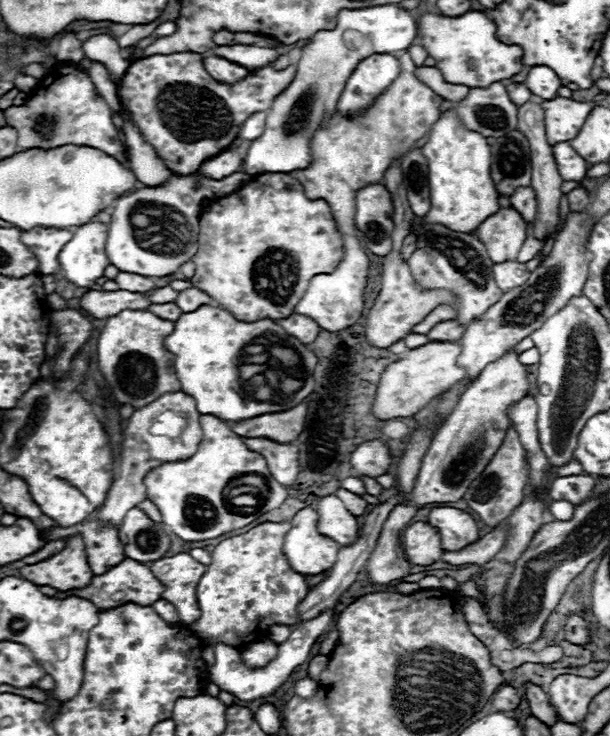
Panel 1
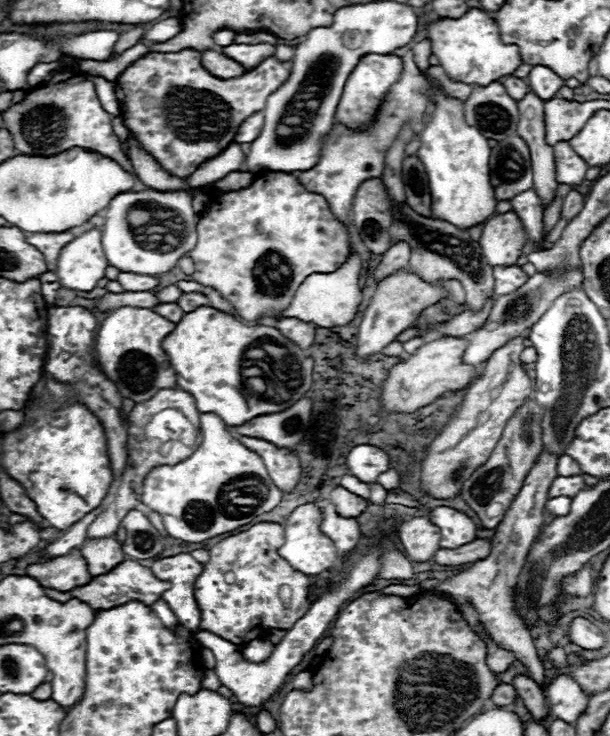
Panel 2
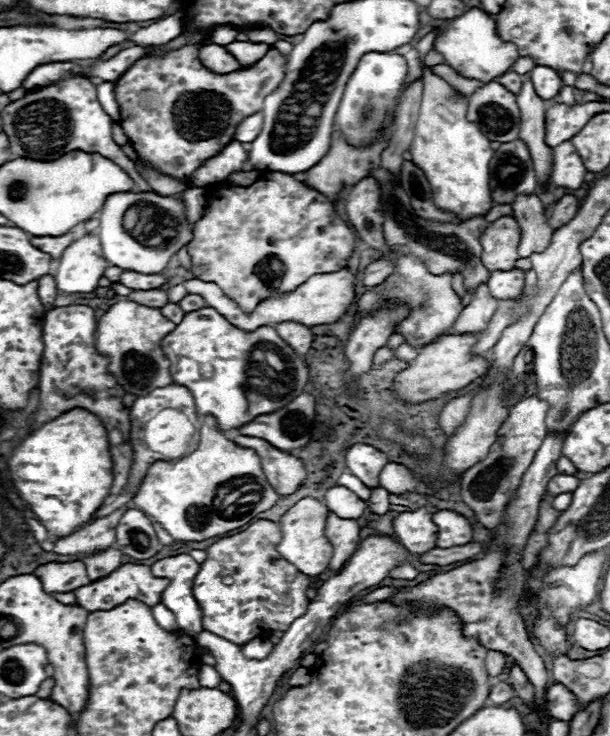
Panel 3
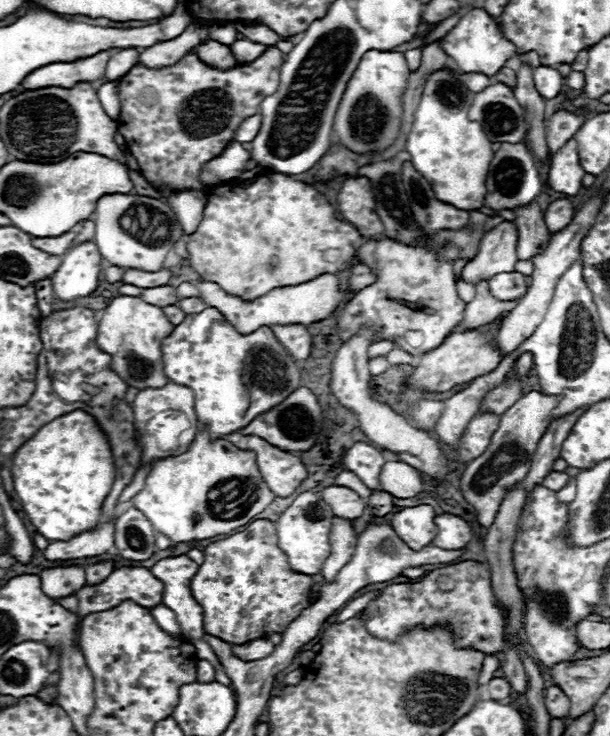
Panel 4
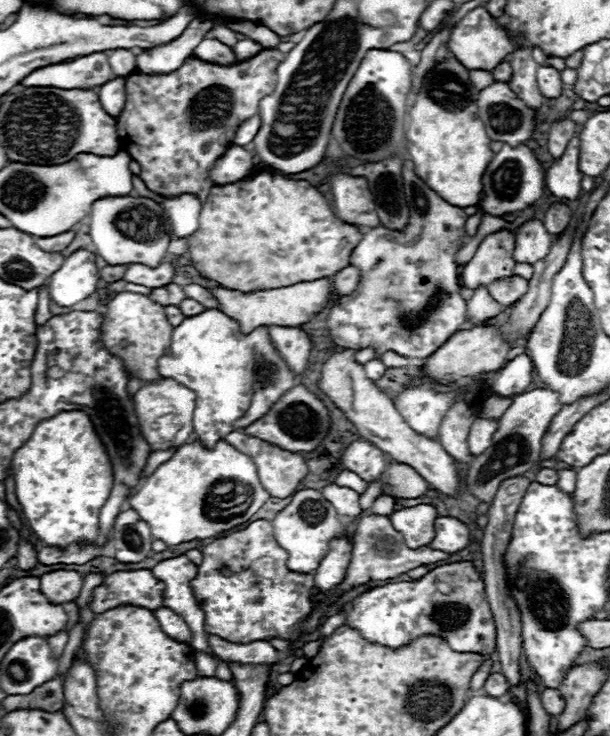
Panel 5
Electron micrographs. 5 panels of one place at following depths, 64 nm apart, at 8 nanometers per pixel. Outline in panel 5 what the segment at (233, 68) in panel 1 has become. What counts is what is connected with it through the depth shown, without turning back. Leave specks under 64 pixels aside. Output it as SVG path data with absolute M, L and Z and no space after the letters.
M204 38L204 40L196 46L194 56L200 58L200 60L206 60L206 62L222 64L222 66L228 66L228 64L234 64L234 62L236 62L236 56L234 56L232 48L226 46L226 44L222 44L222 42L216 40L216 38Z

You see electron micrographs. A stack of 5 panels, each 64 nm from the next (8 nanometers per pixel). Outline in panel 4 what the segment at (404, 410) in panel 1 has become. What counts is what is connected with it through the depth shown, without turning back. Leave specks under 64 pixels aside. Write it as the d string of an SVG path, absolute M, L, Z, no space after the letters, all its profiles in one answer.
M480 330L452 332L436 350L422 354L420 364L410 376L410 386L422 388L424 392L444 392L456 384L466 384L476 376L492 372L500 362L502 362L502 352L496 348L496 344L492 344L492 340L488 340L484 332Z

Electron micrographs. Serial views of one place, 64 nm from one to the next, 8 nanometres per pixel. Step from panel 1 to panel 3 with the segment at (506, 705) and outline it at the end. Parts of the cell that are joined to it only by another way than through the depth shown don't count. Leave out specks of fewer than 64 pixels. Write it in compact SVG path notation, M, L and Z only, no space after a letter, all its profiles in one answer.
M496 682L496 684L490 688L490 700L492 700L494 704L504 704L504 702L508 702L512 696L514 696L514 688L512 688L510 684L506 684L506 682Z

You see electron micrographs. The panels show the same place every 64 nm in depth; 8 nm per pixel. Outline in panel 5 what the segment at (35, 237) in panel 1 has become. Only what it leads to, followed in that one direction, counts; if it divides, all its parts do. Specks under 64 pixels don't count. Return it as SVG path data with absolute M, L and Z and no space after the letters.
M68 230L64 234L58 234L58 236L52 236L52 238L36 238L36 244L42 248L42 250L48 250L48 252L62 252L74 238L74 232Z

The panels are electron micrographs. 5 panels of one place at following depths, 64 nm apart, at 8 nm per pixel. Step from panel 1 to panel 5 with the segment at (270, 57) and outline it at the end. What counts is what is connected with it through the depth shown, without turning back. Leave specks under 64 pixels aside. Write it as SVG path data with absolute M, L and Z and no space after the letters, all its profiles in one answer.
M244 38L244 40L236 42L236 44L232 46L232 50L234 50L234 54L236 54L238 60L248 60L248 58L256 56L256 54L262 50L262 46L260 46L258 42L250 40L250 38Z

